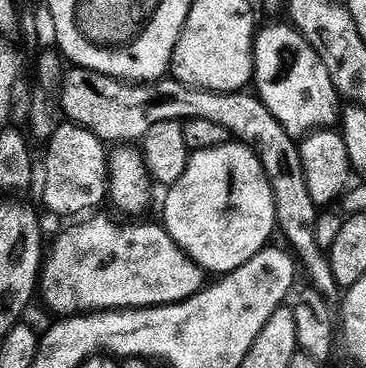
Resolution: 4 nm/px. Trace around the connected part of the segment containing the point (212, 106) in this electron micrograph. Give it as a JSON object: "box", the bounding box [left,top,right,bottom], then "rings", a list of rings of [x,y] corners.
{"box":[60,67,339,301],"rings":[[[75,67],[72,70],[66,72],[60,88],[60,110],[66,120],[87,128],[107,145],[140,142],[151,128],[163,121],[181,123],[186,119],[198,119],[223,125],[223,129],[227,129],[234,140],[252,147],[261,158],[261,164],[271,181],[271,189],[275,193],[277,226],[280,234],[285,234],[284,242],[295,252],[304,274],[305,271],[309,274],[313,282],[312,290],[324,295],[329,301],[338,298],[339,288],[335,273],[331,273],[328,254],[317,244],[319,203],[307,190],[298,140],[289,135],[283,125],[279,125],[261,98],[248,90],[204,91],[198,87],[189,87],[172,77],[150,84],[131,84],[85,68]]]}

